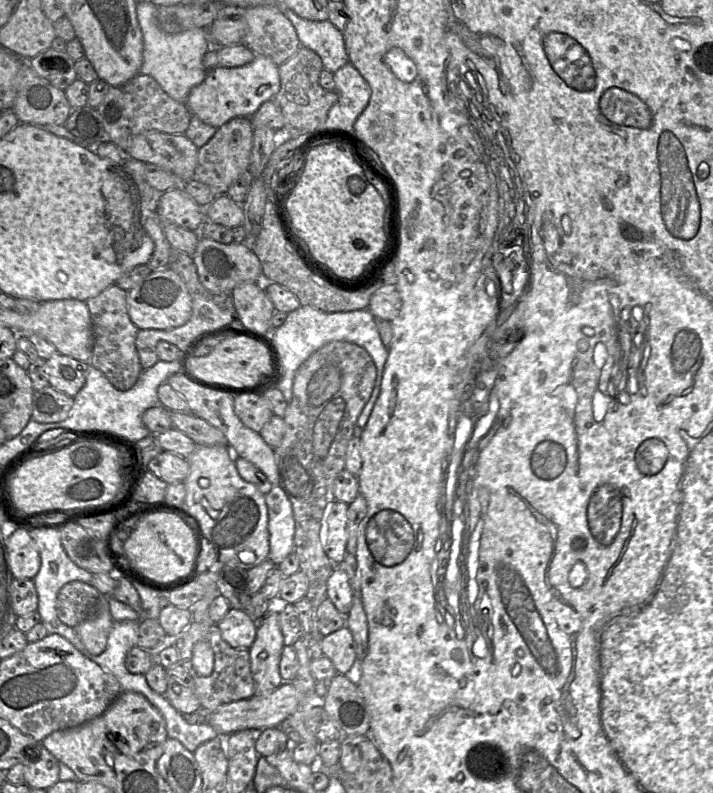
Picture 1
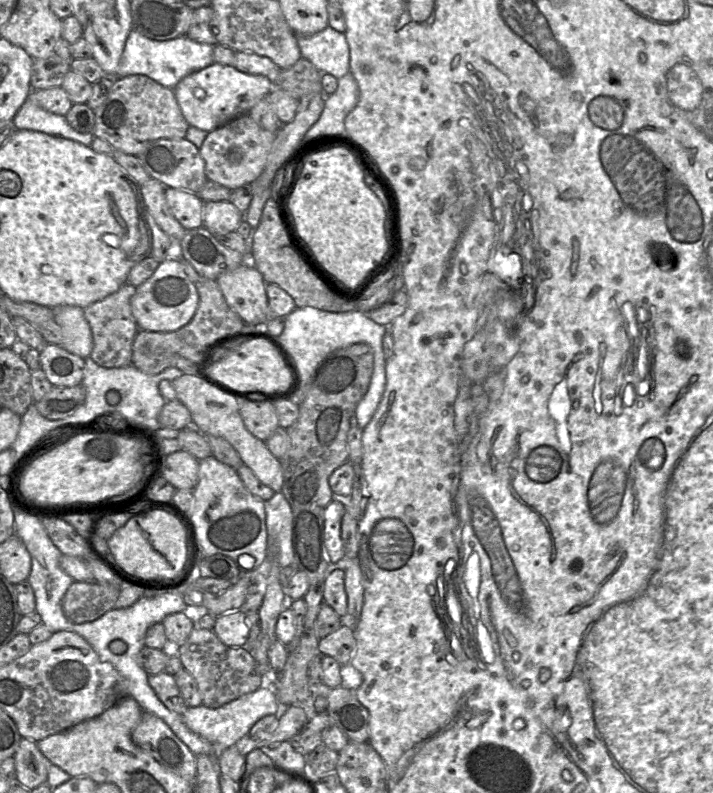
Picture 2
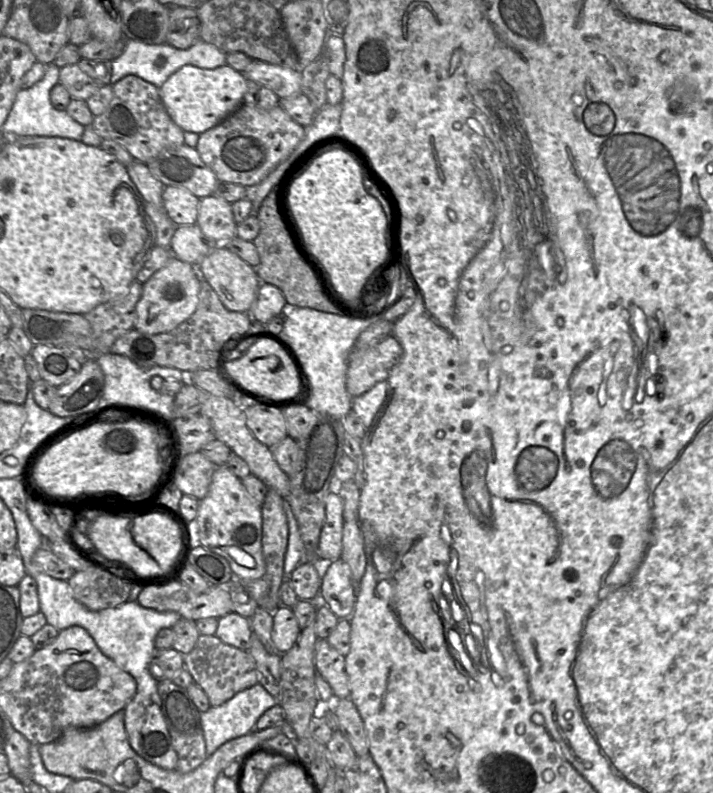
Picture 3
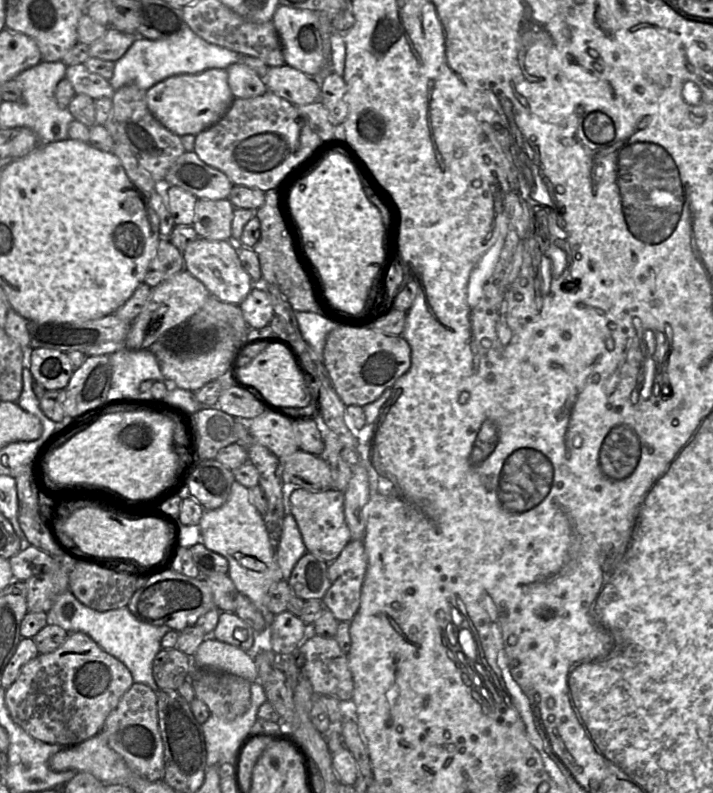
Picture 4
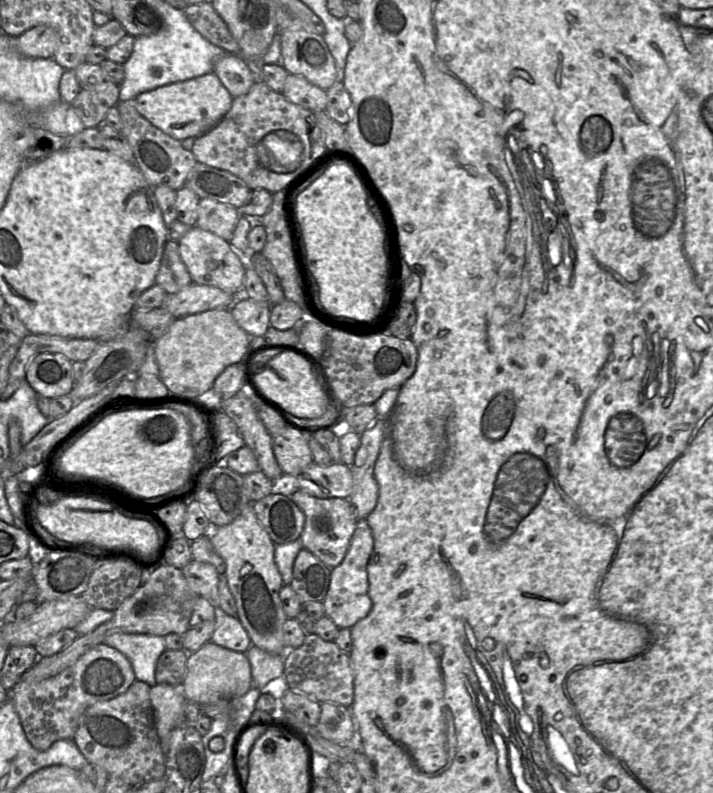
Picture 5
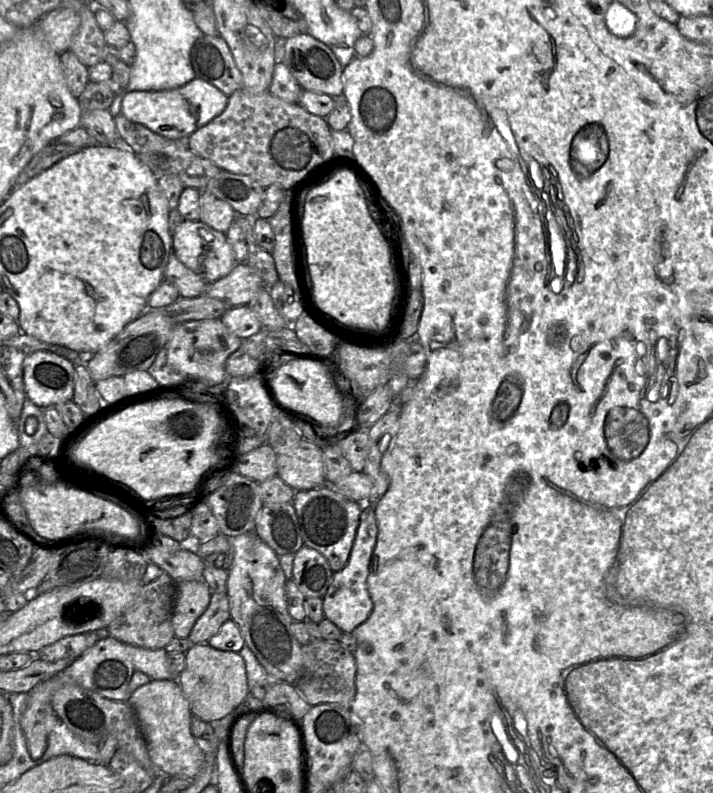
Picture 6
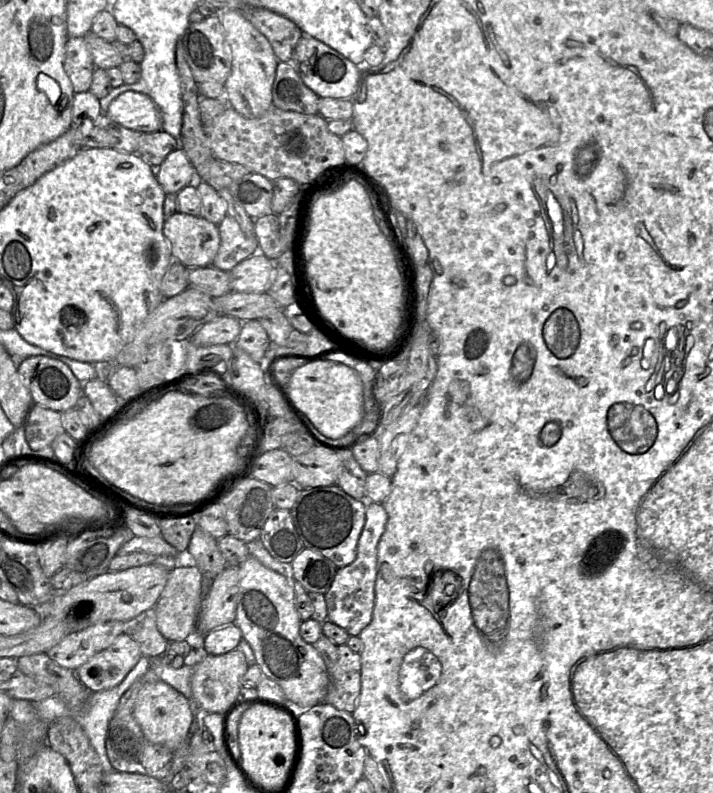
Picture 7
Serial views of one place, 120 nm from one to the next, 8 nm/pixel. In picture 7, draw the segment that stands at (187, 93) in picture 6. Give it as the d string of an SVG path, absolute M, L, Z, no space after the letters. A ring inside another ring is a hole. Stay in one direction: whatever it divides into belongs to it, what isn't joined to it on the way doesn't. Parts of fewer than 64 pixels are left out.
M127 91L120 94L104 114L131 130L156 132L162 129L162 117L158 107L143 93Z

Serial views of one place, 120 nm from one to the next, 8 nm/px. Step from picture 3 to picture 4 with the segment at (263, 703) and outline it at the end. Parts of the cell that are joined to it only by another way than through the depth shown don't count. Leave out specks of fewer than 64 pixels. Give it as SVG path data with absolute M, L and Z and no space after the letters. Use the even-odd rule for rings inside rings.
M254 682L250 687L250 706L242 716L227 721L210 714L207 721L202 724L206 746L206 768L231 764L237 748L250 737L251 728L258 719L258 709L266 701L263 687Z

